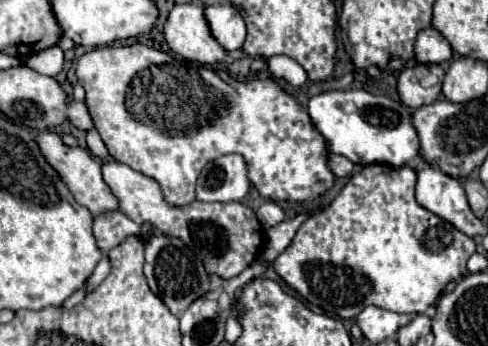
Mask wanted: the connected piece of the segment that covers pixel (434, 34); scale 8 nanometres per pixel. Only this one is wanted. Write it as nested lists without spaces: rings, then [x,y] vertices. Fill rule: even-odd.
[[[425,29],[415,41],[415,59],[419,63],[443,63],[453,57],[449,41],[437,29]]]

